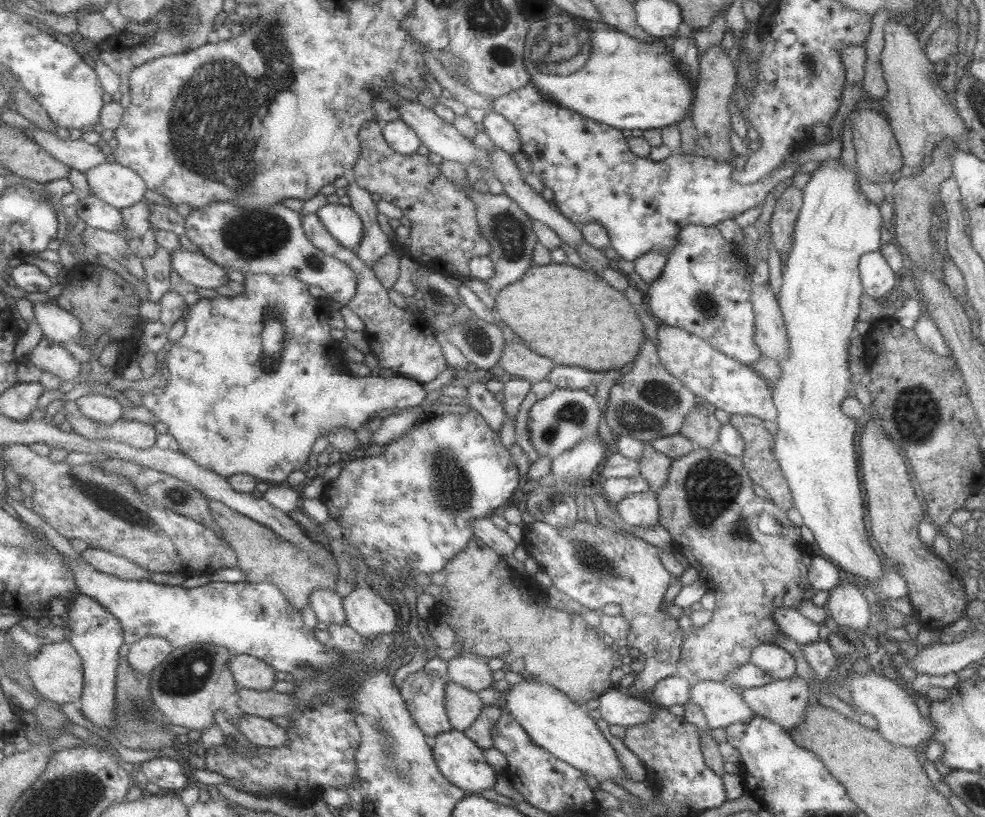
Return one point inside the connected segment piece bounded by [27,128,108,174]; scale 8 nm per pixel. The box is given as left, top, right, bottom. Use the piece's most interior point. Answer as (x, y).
(78, 154)

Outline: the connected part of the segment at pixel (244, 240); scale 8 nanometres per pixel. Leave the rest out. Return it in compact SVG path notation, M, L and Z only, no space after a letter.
M222 200L205 208L193 209L186 218L186 228L186 237L205 256L229 271L236 270L242 274L255 271L257 274L269 273L292 276L309 284L313 290L322 291L323 296L338 301L342 306L346 306L355 298L359 277L352 269L352 265L317 248L317 245L309 240L308 234L304 230L301 212L295 212L282 203L266 210L248 210L248 208L243 208L232 200Z

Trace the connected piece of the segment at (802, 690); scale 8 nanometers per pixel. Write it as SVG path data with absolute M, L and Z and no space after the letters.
M796 674L755 688L729 684L756 716L777 723L785 730L797 726L805 718L806 698L810 692L807 681Z

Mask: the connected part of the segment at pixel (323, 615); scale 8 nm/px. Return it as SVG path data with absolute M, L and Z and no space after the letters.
M317 588L313 592L311 607L315 610L318 620L328 626L343 626L347 623L344 598L341 598L335 590L329 588Z

